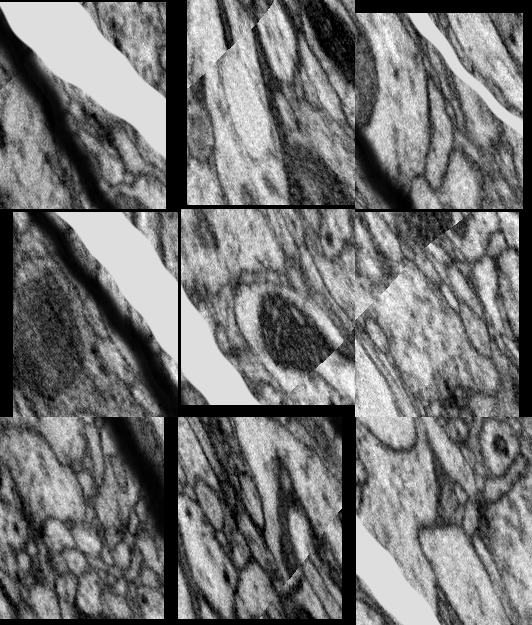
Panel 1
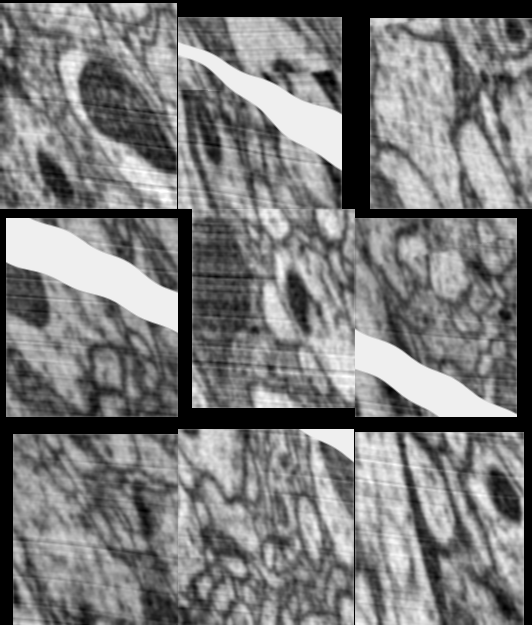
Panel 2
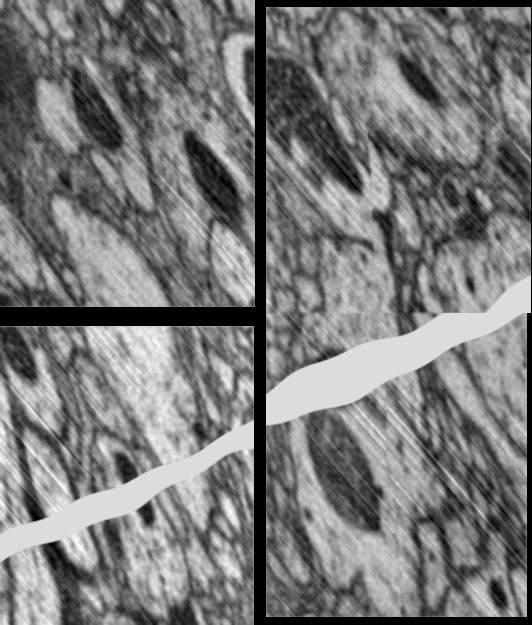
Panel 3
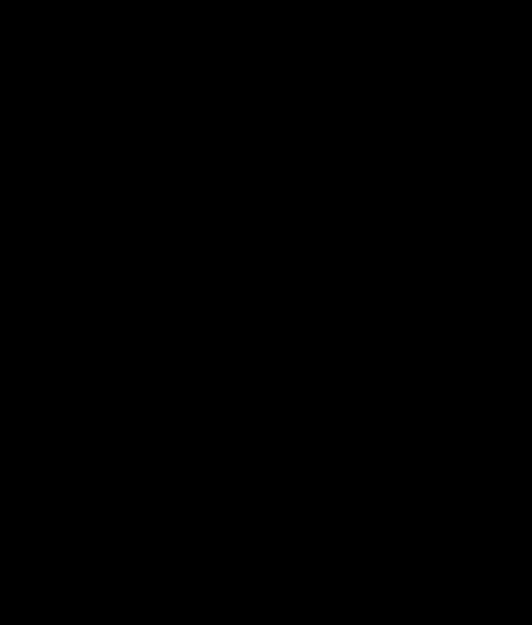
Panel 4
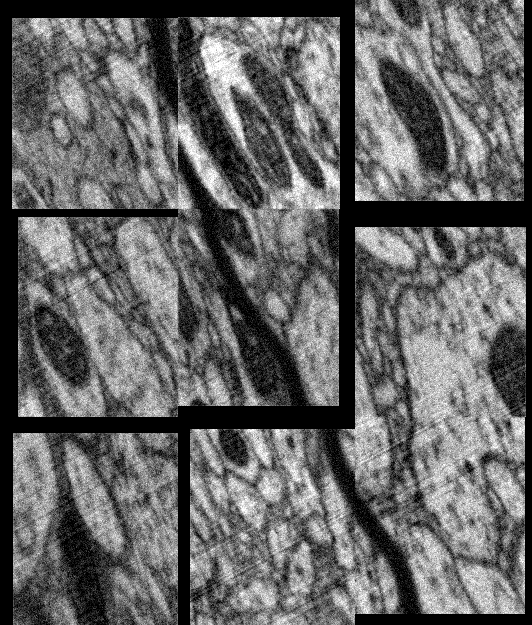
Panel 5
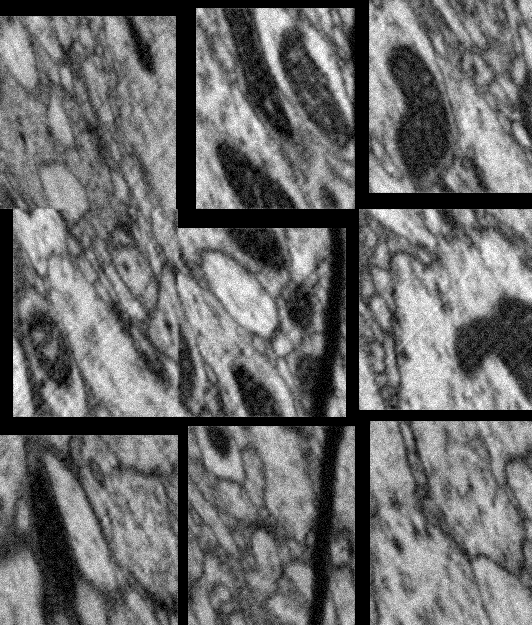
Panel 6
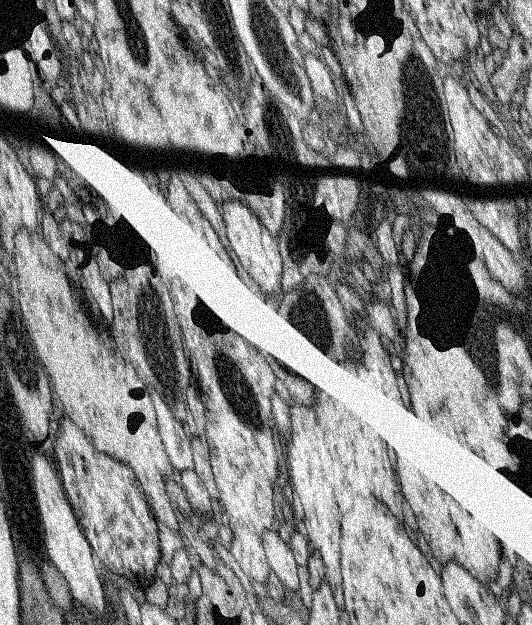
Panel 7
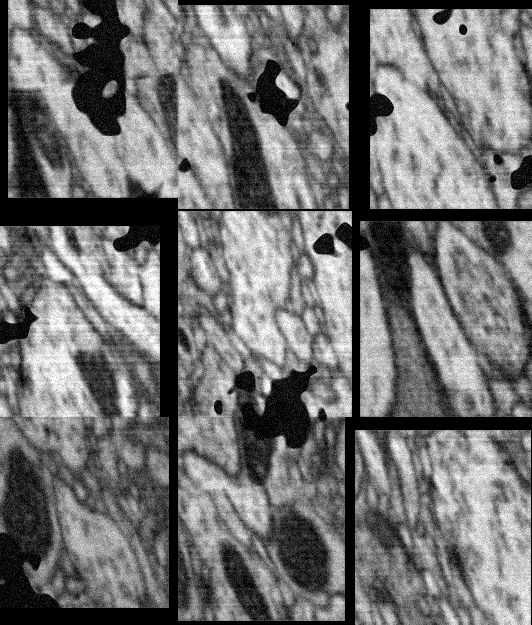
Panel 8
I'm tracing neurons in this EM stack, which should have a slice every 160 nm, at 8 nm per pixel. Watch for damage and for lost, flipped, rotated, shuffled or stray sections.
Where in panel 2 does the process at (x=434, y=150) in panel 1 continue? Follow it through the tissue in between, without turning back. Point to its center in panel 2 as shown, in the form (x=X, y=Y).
(x=108, y=367)

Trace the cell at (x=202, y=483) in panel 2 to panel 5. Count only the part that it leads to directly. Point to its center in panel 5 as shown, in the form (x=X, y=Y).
(x=253, y=509)

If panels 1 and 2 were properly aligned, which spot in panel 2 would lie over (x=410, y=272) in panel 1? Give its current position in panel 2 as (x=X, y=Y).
(x=60, y=499)

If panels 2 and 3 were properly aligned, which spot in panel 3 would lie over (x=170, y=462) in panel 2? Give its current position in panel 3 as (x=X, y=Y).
(x=518, y=16)

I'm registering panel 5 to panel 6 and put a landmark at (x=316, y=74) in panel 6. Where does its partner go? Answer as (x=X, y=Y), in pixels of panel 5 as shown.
(x=251, y=89)

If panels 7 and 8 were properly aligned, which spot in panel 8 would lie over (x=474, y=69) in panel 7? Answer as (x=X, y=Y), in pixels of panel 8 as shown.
(x=89, y=463)

